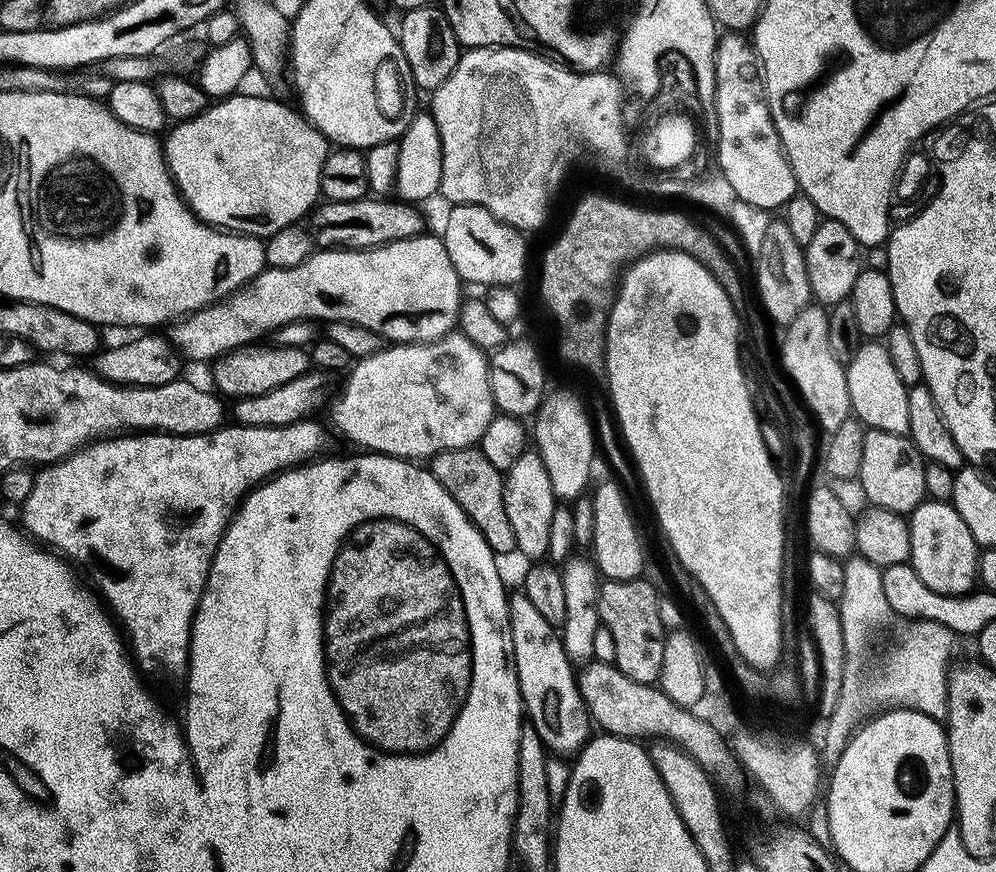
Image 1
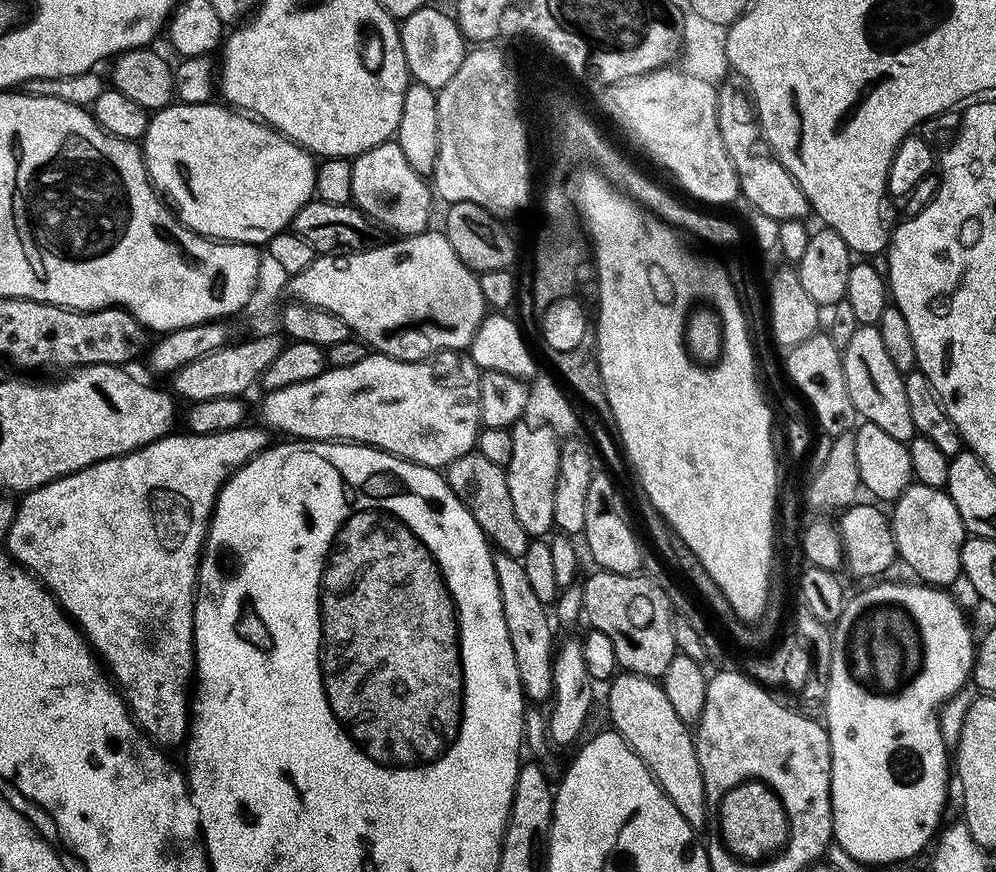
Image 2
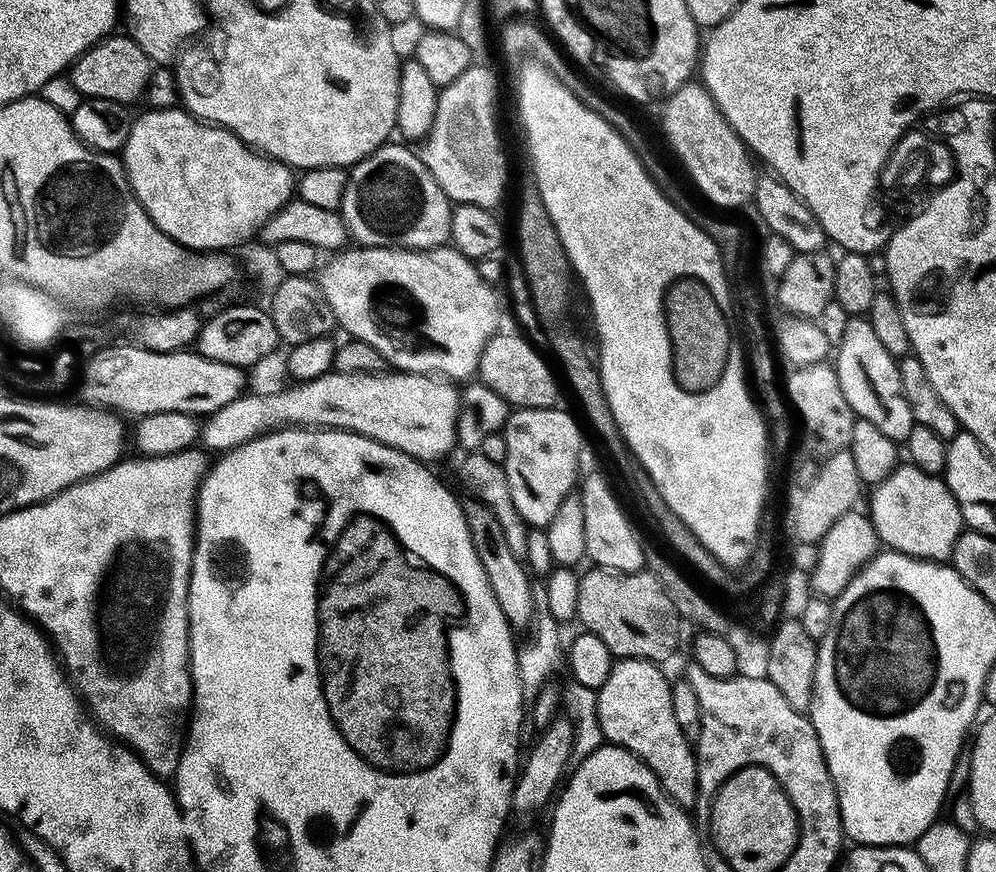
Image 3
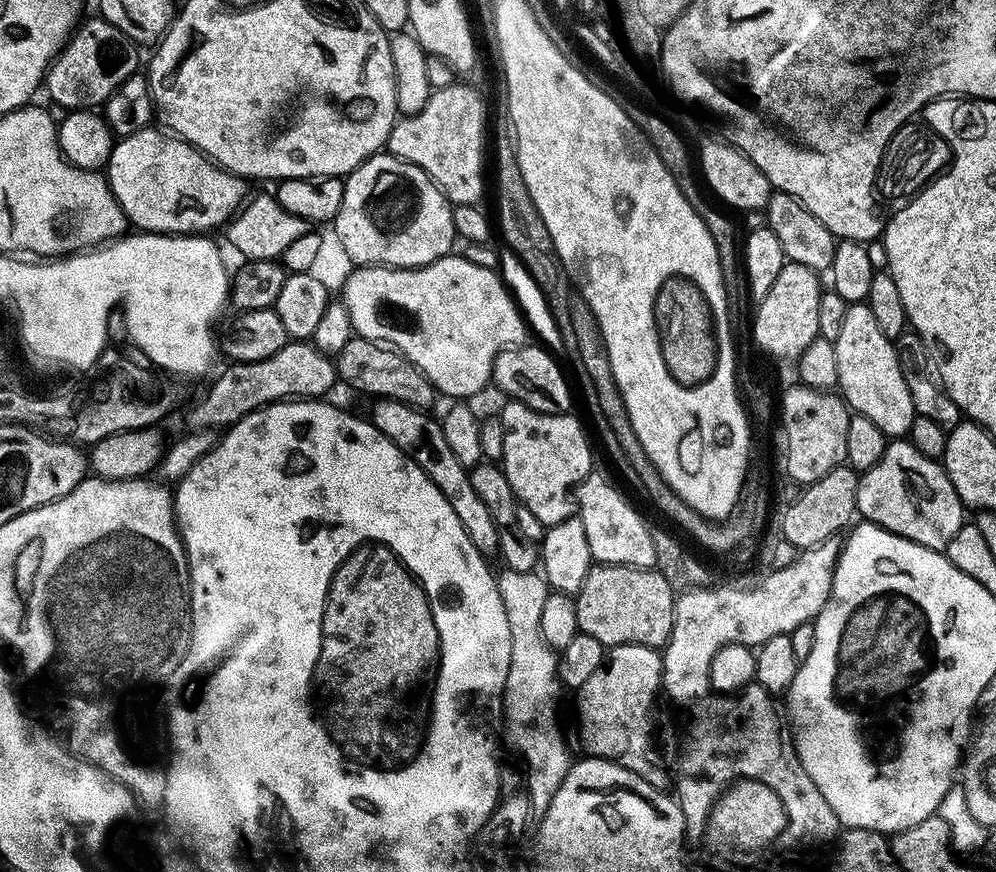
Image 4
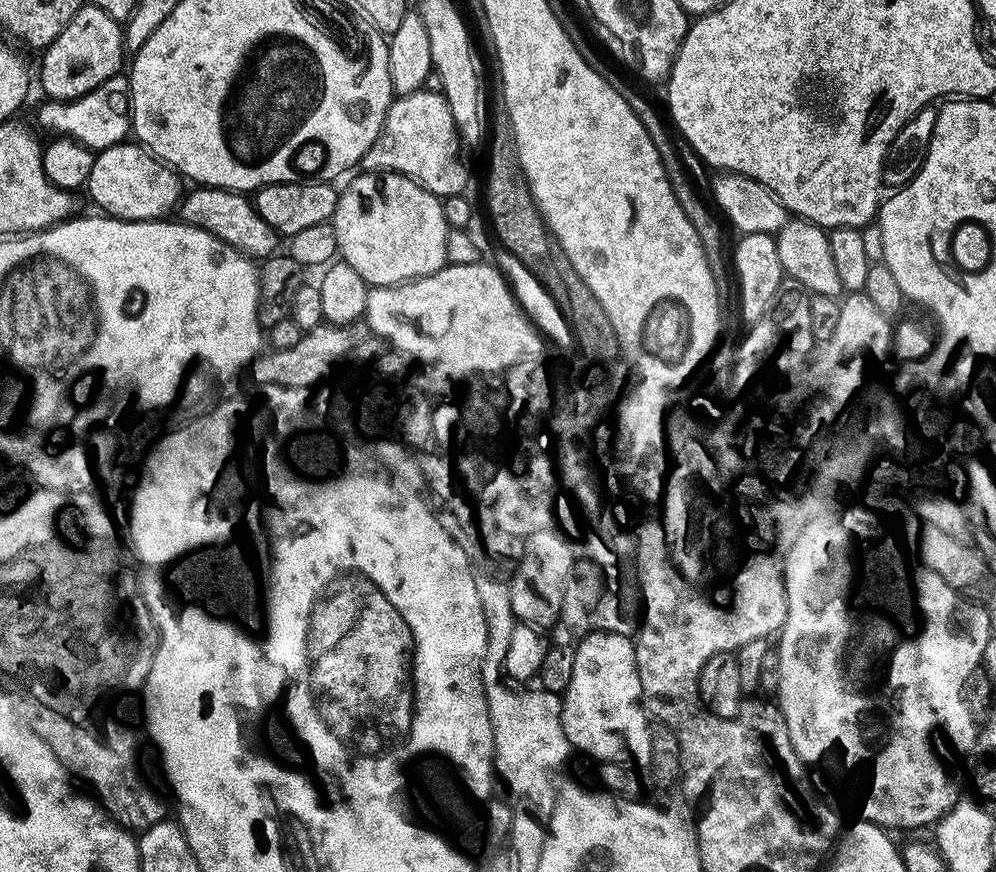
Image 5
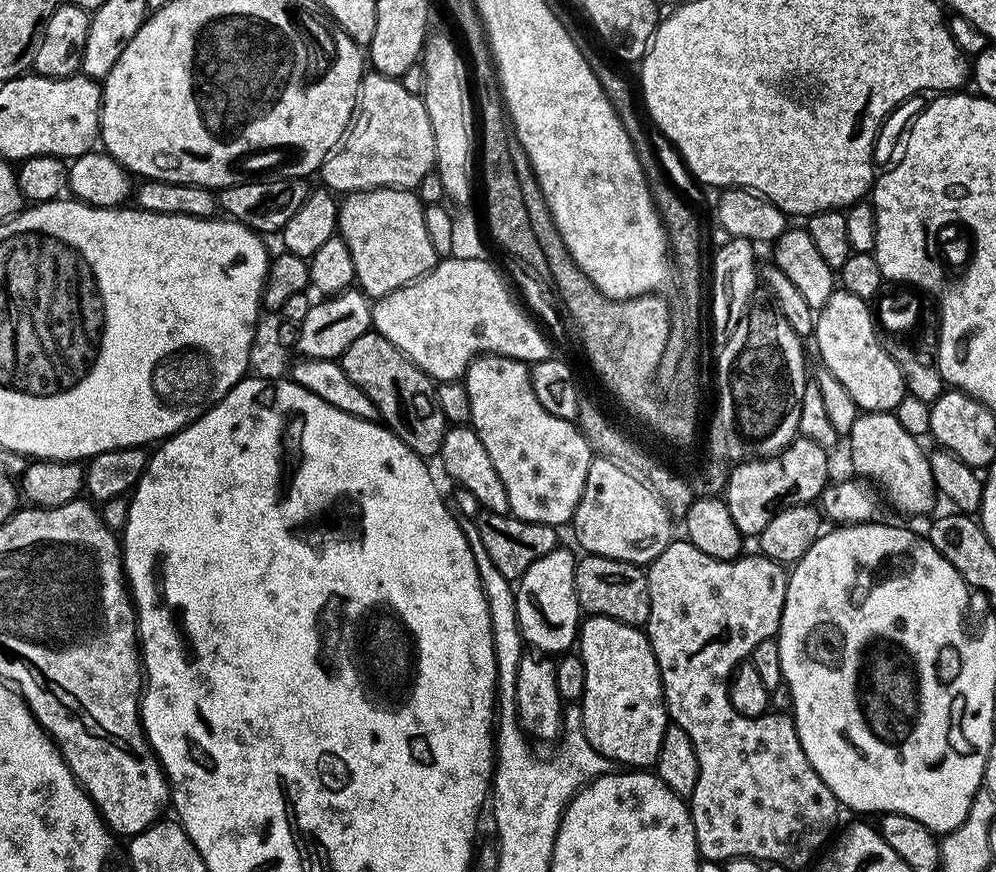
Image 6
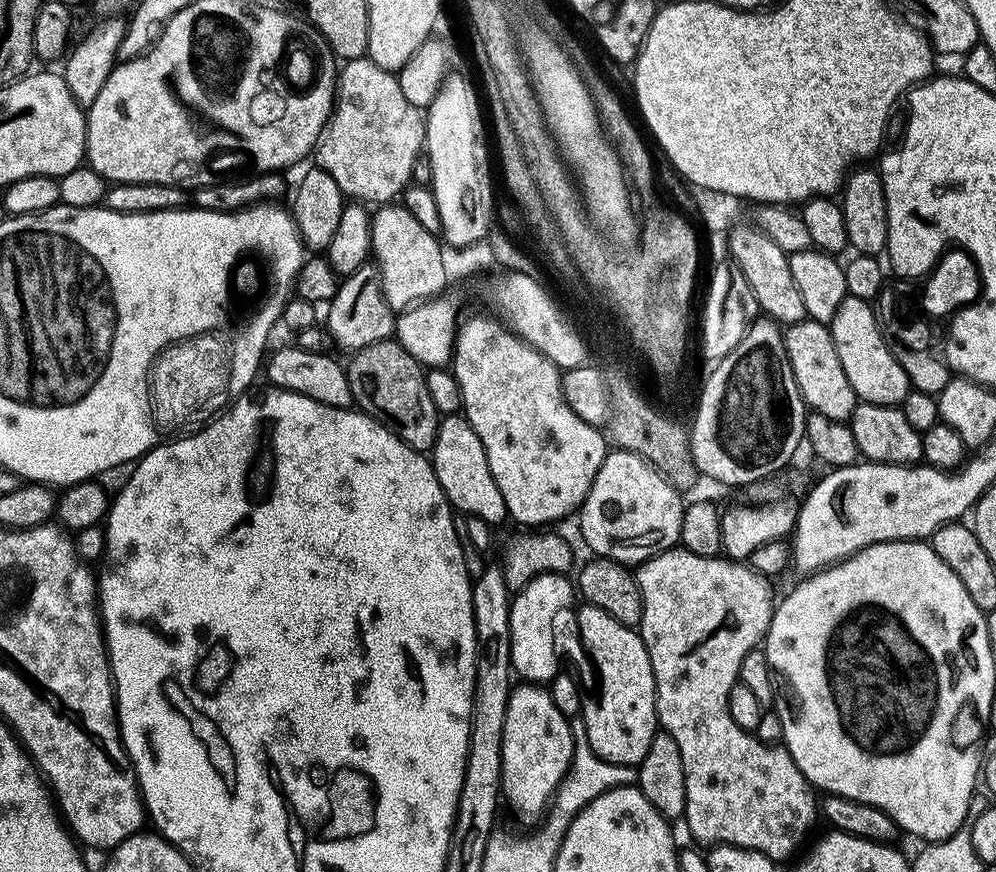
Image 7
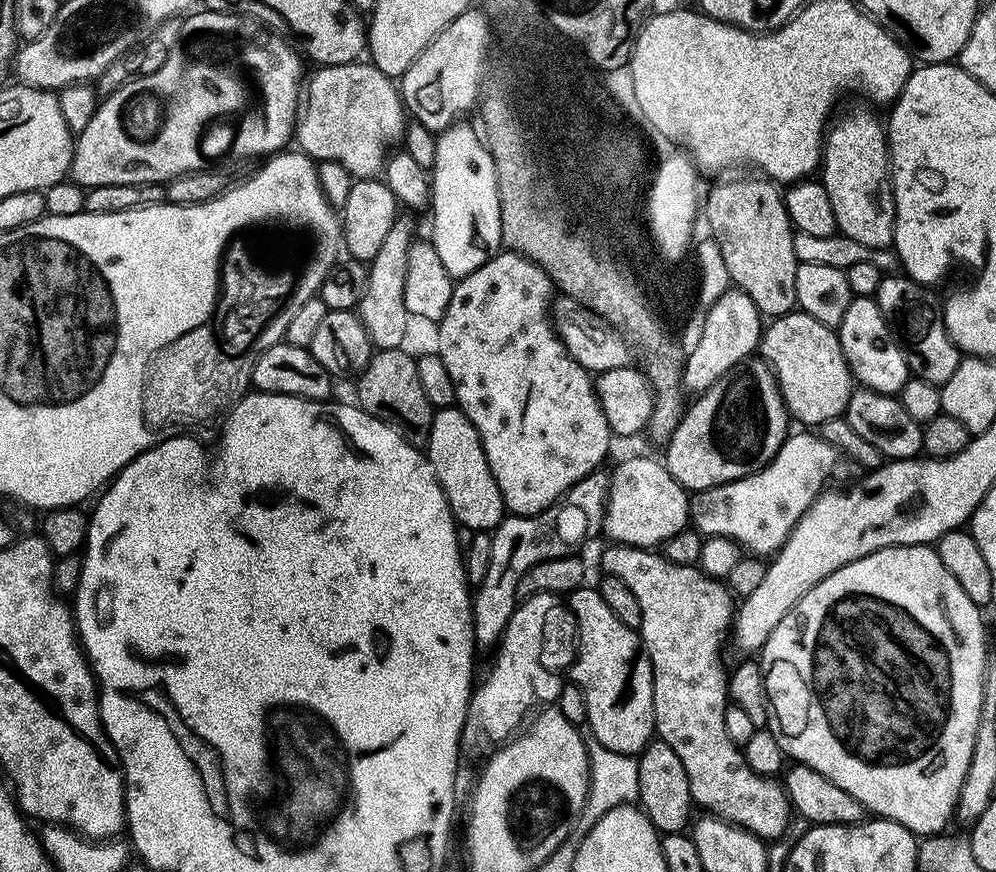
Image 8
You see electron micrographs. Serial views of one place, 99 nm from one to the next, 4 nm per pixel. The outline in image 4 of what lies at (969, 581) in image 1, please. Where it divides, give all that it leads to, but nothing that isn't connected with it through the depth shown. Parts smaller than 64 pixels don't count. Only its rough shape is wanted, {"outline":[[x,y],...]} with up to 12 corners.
{"outline":[[907,439],[857,486],[867,523],[944,552],[966,509]]}

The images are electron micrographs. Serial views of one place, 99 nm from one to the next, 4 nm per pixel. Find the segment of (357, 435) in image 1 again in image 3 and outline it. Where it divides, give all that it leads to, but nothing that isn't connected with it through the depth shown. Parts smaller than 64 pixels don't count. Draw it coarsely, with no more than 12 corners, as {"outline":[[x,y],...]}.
{"outline":[[333,370],[245,394],[203,421],[227,454],[285,426],[357,432],[433,462],[457,447],[461,389]]}

